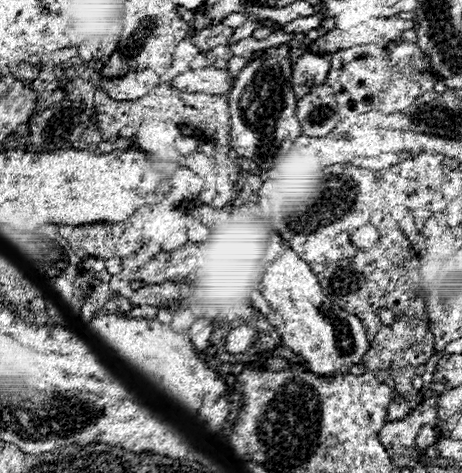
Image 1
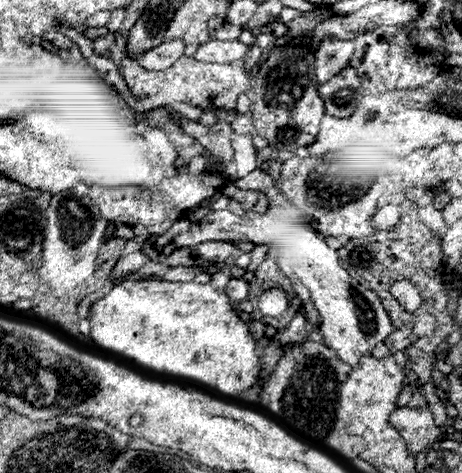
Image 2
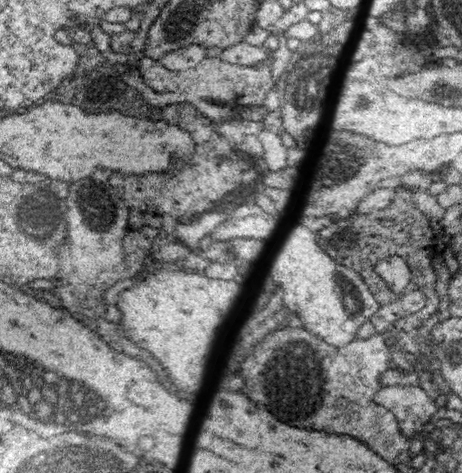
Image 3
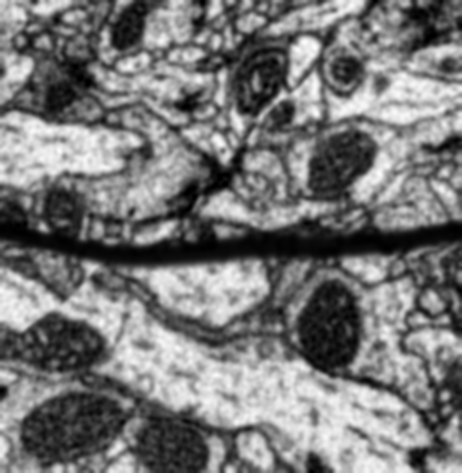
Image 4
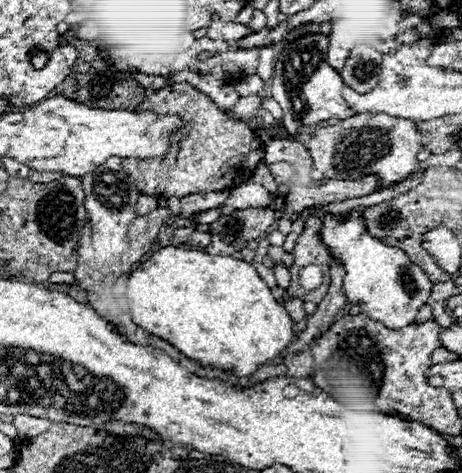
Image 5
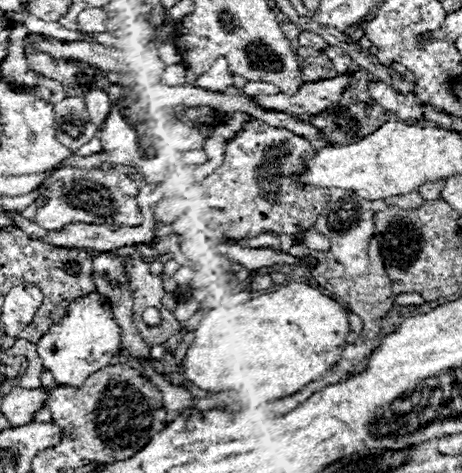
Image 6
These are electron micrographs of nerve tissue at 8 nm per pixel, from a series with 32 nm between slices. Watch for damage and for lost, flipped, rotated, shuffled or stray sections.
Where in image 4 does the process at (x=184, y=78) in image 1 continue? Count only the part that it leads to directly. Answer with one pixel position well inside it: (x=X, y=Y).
(x=183, y=55)

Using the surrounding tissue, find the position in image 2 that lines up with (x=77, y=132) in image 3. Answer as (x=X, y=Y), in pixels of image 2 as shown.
(x=59, y=142)

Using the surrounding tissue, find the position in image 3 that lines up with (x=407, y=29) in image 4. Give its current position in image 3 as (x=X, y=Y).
(x=399, y=53)

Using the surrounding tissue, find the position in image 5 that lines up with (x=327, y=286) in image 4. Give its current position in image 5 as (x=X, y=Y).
(x=353, y=330)

